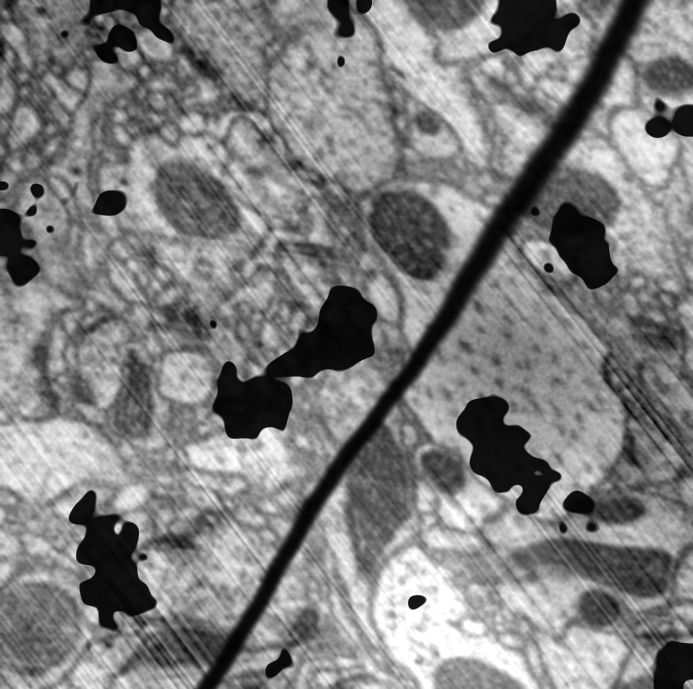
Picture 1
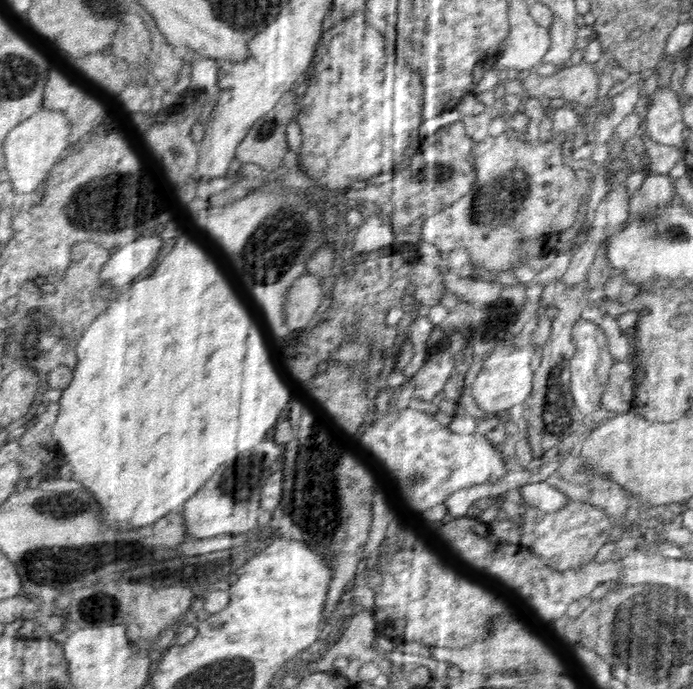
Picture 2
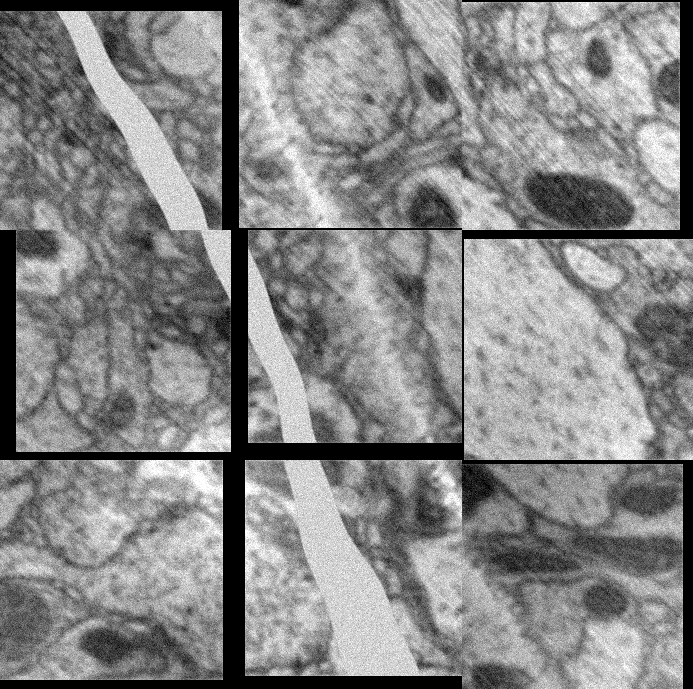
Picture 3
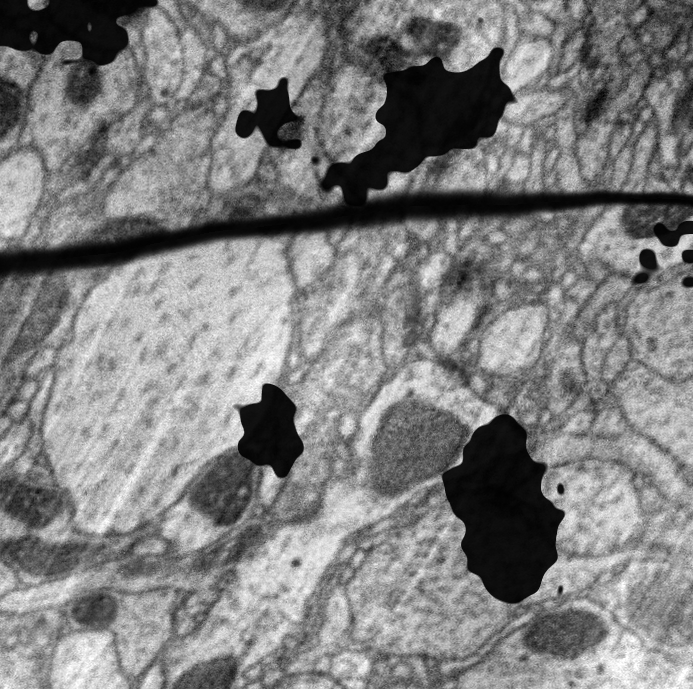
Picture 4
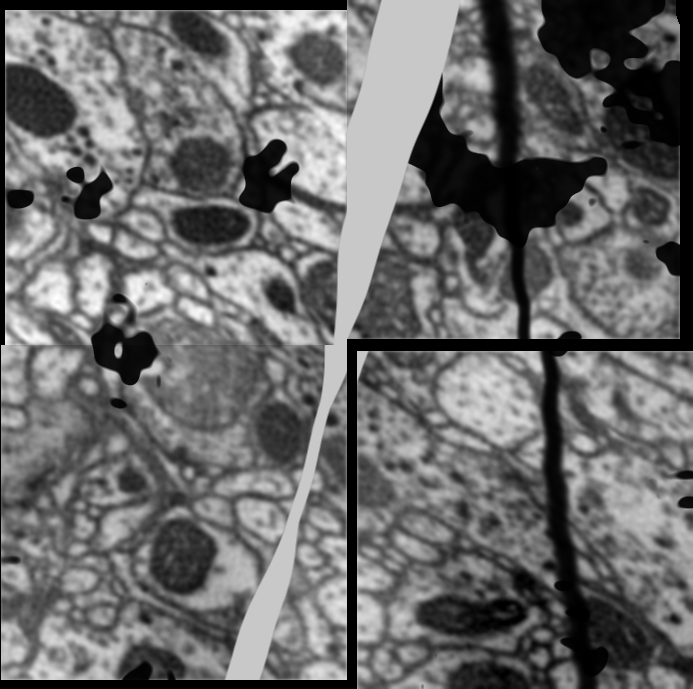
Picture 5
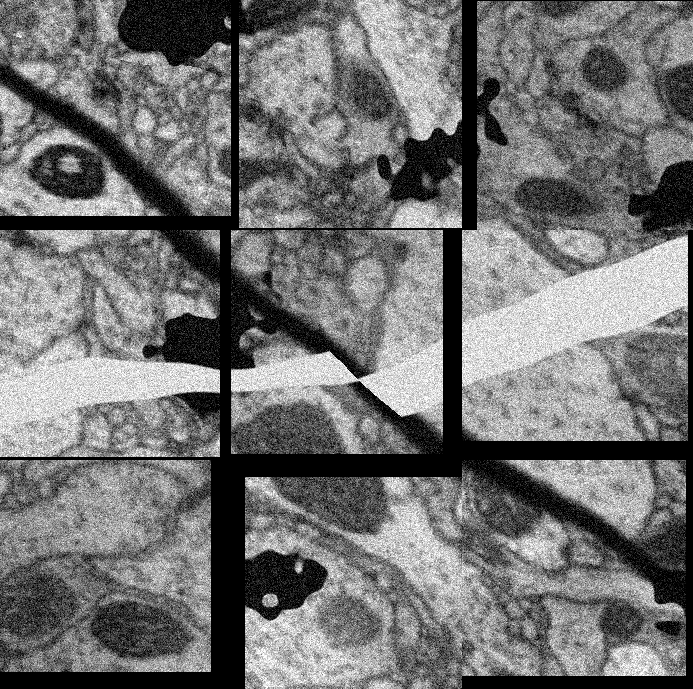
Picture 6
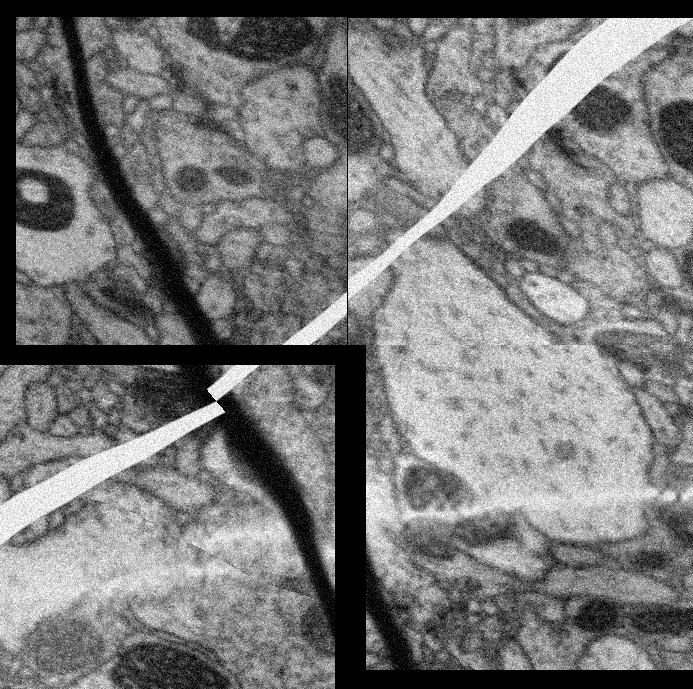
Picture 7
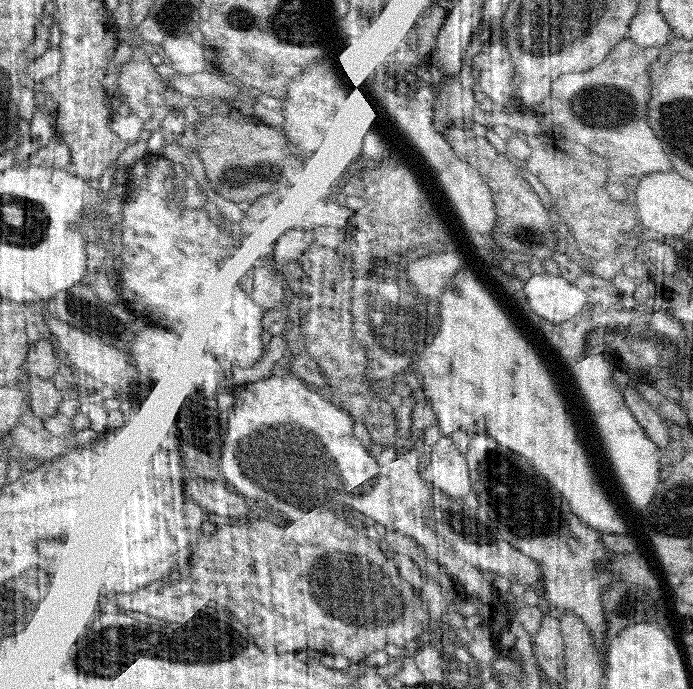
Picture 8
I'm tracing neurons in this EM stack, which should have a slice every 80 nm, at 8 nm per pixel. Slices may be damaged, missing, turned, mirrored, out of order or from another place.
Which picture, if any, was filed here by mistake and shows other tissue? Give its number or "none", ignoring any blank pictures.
5

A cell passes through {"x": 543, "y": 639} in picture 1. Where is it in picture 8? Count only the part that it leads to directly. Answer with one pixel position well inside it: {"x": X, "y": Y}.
{"x": 648, "y": 683}

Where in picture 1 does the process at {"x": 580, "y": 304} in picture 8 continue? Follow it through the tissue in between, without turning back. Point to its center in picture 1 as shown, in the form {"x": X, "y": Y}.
{"x": 539, "y": 423}

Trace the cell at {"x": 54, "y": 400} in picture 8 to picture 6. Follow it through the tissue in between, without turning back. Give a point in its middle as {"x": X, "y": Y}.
{"x": 98, "y": 434}

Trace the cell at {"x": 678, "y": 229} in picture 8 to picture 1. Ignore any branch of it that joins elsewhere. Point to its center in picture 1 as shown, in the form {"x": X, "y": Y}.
{"x": 649, "y": 147}

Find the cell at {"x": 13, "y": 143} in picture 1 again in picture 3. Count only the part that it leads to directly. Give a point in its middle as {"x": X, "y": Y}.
{"x": 8, "y": 145}

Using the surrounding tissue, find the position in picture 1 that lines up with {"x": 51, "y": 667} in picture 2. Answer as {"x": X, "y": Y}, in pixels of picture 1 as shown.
{"x": 642, "y": 669}

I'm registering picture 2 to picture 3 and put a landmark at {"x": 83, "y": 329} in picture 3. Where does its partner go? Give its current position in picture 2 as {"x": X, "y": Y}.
{"x": 598, "y": 325}

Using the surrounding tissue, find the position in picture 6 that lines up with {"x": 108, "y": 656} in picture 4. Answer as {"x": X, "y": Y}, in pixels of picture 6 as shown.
{"x": 609, "y": 667}

